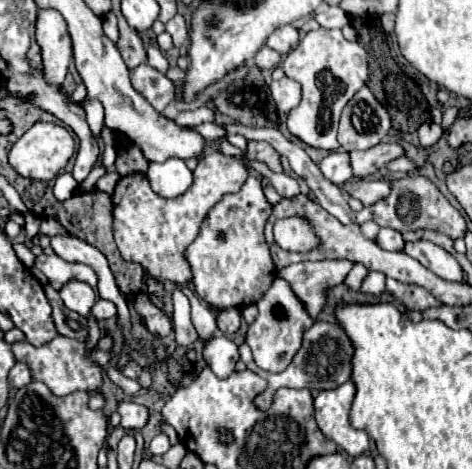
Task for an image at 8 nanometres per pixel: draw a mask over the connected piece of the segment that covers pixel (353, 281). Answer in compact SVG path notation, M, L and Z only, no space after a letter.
M354 264L351 271L346 276L344 283L351 289L358 290L362 281L367 276L369 270L362 264Z

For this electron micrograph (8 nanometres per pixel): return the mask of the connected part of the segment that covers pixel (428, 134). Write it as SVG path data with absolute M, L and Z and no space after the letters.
M422 124L418 128L418 136L420 136L420 146L432 148L442 138L442 126L438 126L438 124Z

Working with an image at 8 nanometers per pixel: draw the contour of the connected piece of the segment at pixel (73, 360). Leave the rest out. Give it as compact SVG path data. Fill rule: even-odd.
M56 336L54 340L50 340L48 344L44 344L40 348L30 346L28 342L16 342L16 344L12 344L12 350L18 360L22 360L30 366L32 378L44 382L56 396L66 396L76 390L98 390L98 386L102 384L102 372L104 372L106 364L110 362L110 354L108 354L110 338L108 336L100 340L98 348L94 348L90 356L86 356L84 342L66 338L66 336Z

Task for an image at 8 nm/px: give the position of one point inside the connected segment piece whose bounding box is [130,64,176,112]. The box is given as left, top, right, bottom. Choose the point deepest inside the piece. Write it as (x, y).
(155, 87)

